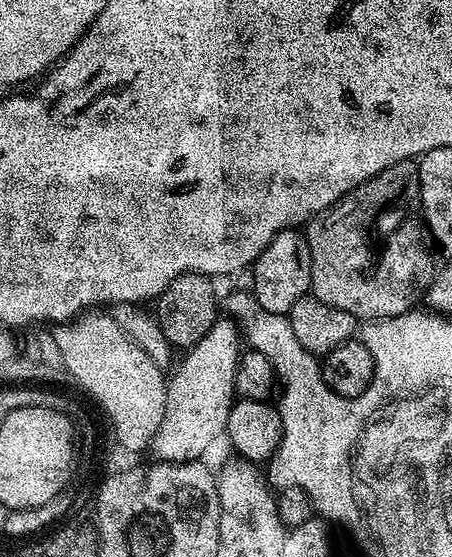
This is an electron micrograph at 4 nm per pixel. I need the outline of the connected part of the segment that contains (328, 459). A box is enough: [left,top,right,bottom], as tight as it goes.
[224,292,379,520]

